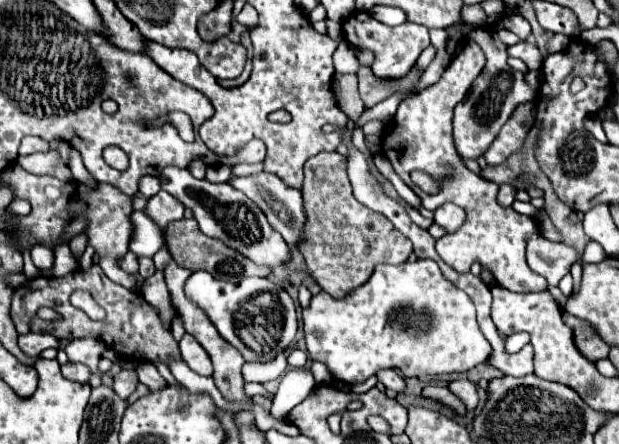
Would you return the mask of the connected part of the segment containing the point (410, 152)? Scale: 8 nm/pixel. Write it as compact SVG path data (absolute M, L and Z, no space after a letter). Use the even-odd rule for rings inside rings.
M465 41L461 53L447 67L437 85L405 99L399 105L395 113L395 129L383 137L383 153L391 161L399 177L421 197L421 205L425 209L435 211L445 201L453 201L455 205L465 209L467 219L463 227L451 235L447 234L438 239L435 244L437 253L447 265L451 265L455 271L469 271L471 263L479 261L483 267L491 269L497 283L509 291L515 293L541 291L545 289L545 279L533 273L525 261L525 245L529 235L533 231L539 231L537 223L527 215L515 213L511 207L503 209L497 203L497 183L485 181L477 173L469 171L463 165L461 157L457 155L457 149L453 147L453 135L451 135L453 109L459 101L463 101L471 83L477 79L483 67L485 67L485 55L481 47L477 47L473 41ZM415 169L433 175L435 181L441 183L441 191L437 195L425 195L417 185L413 185L409 173Z

